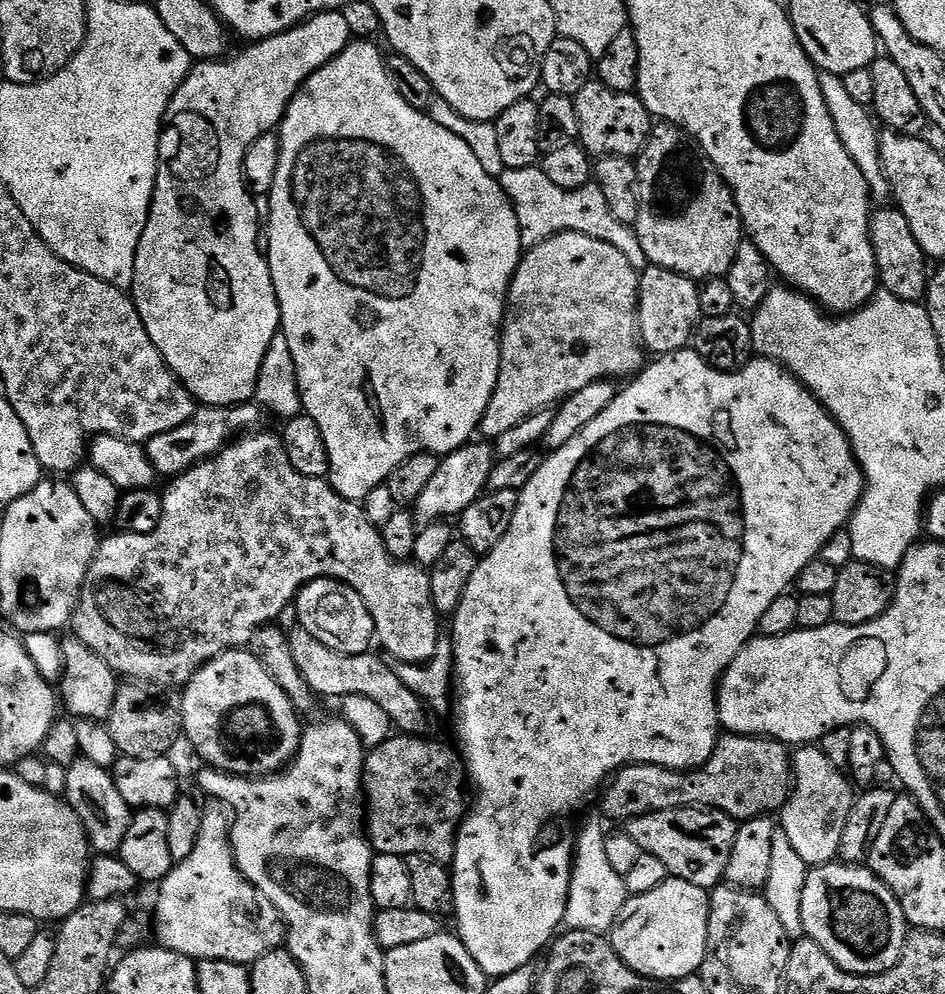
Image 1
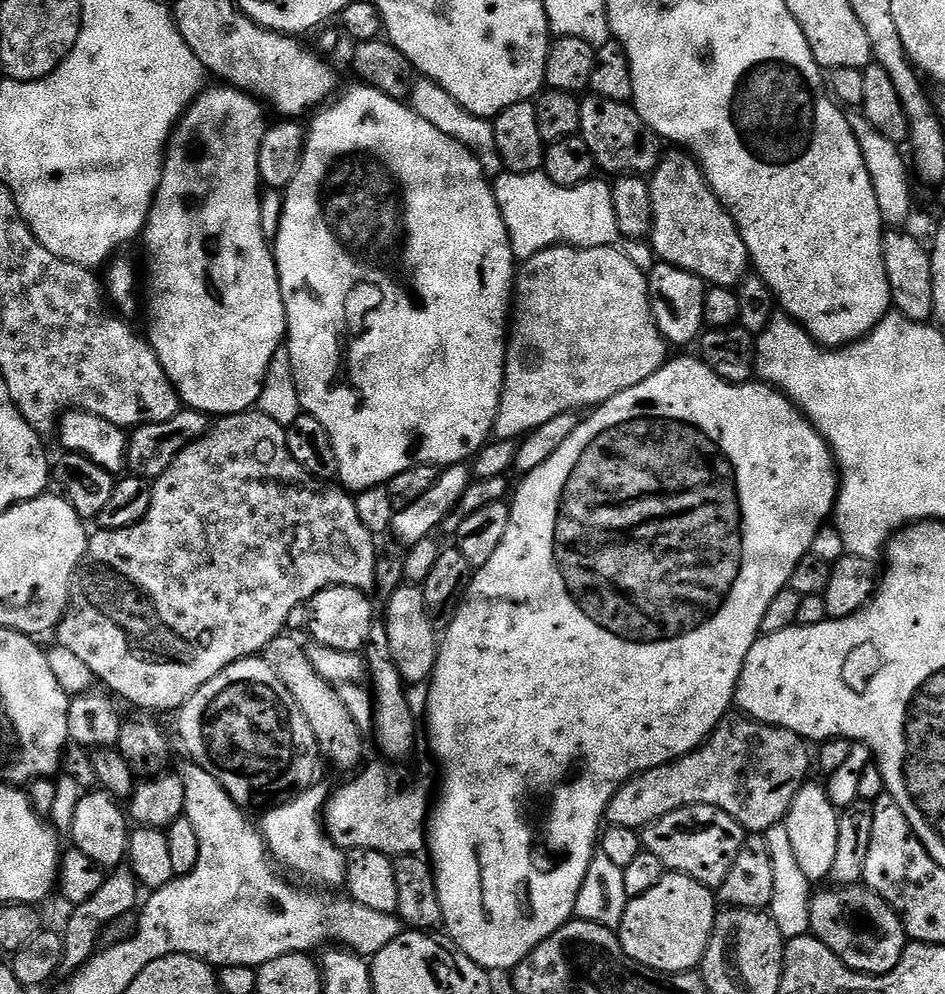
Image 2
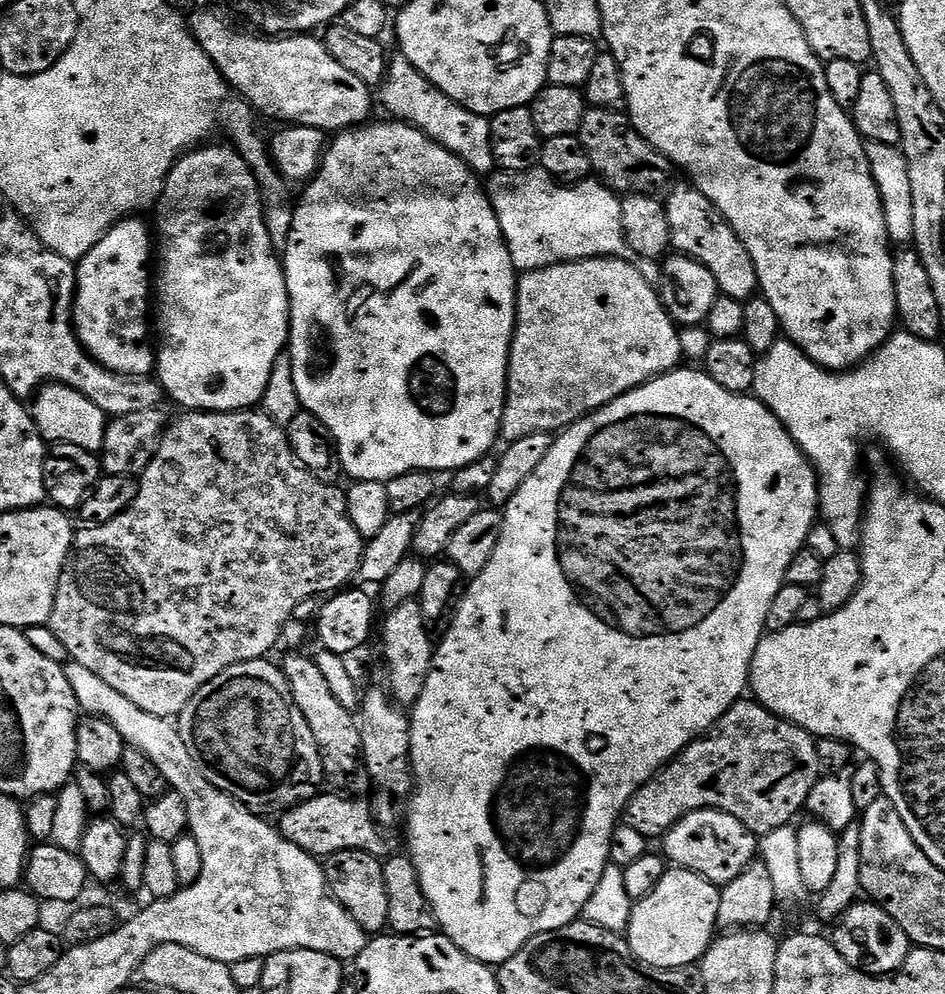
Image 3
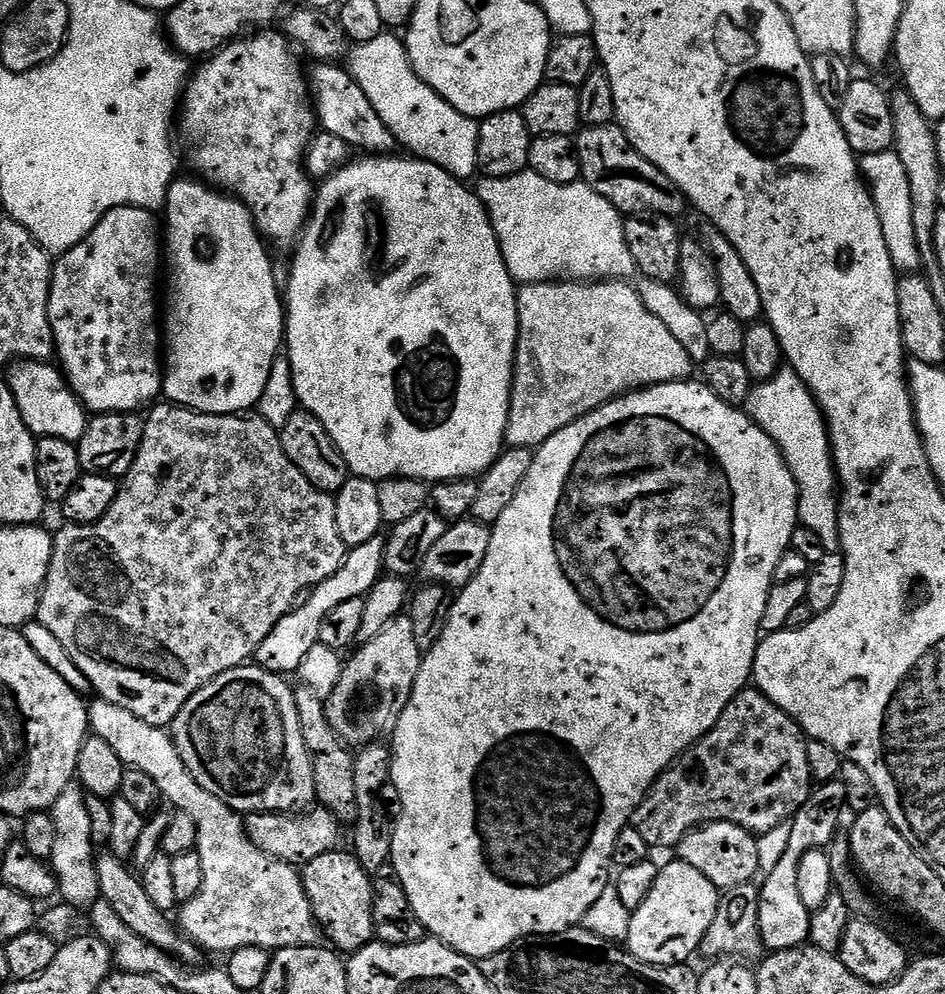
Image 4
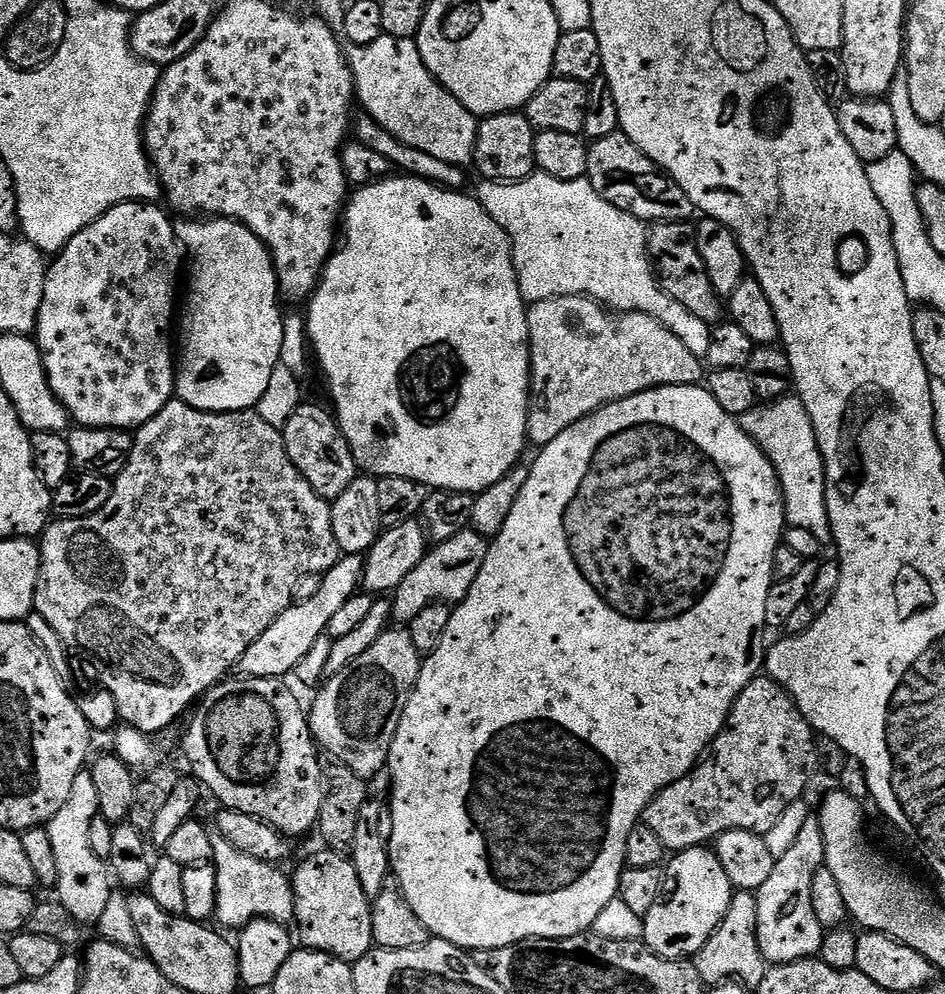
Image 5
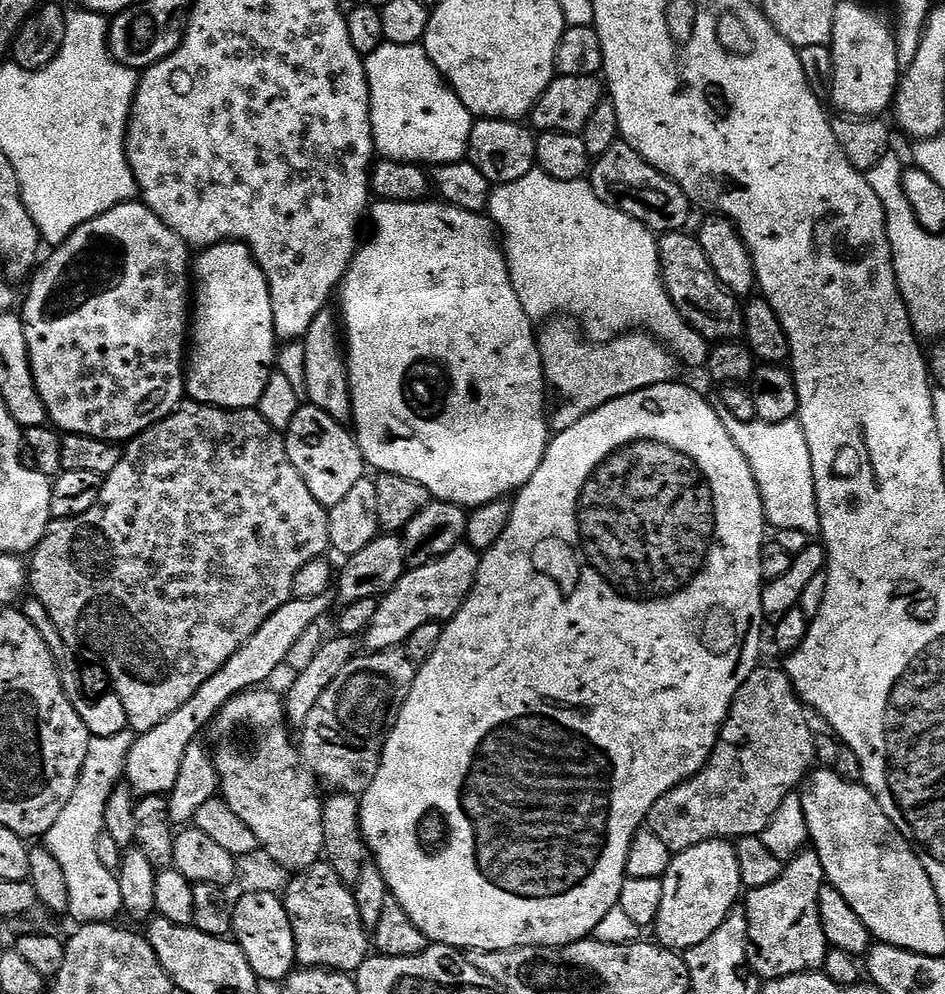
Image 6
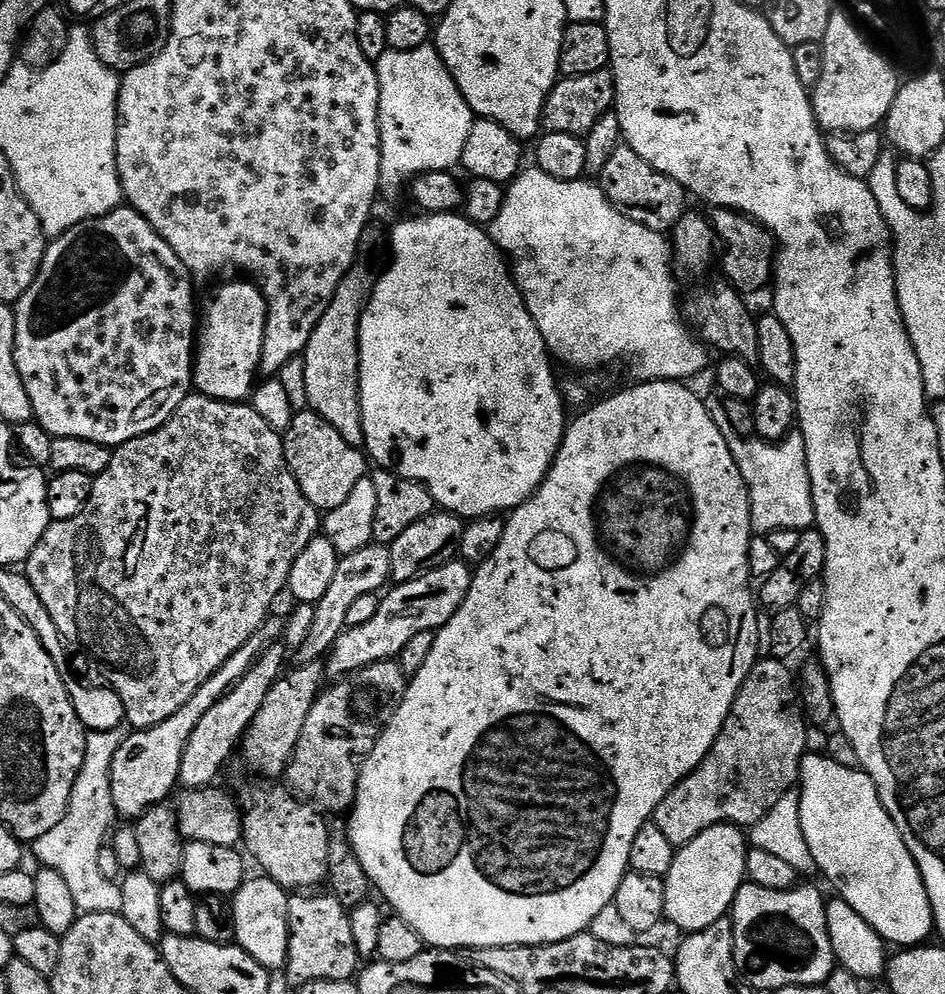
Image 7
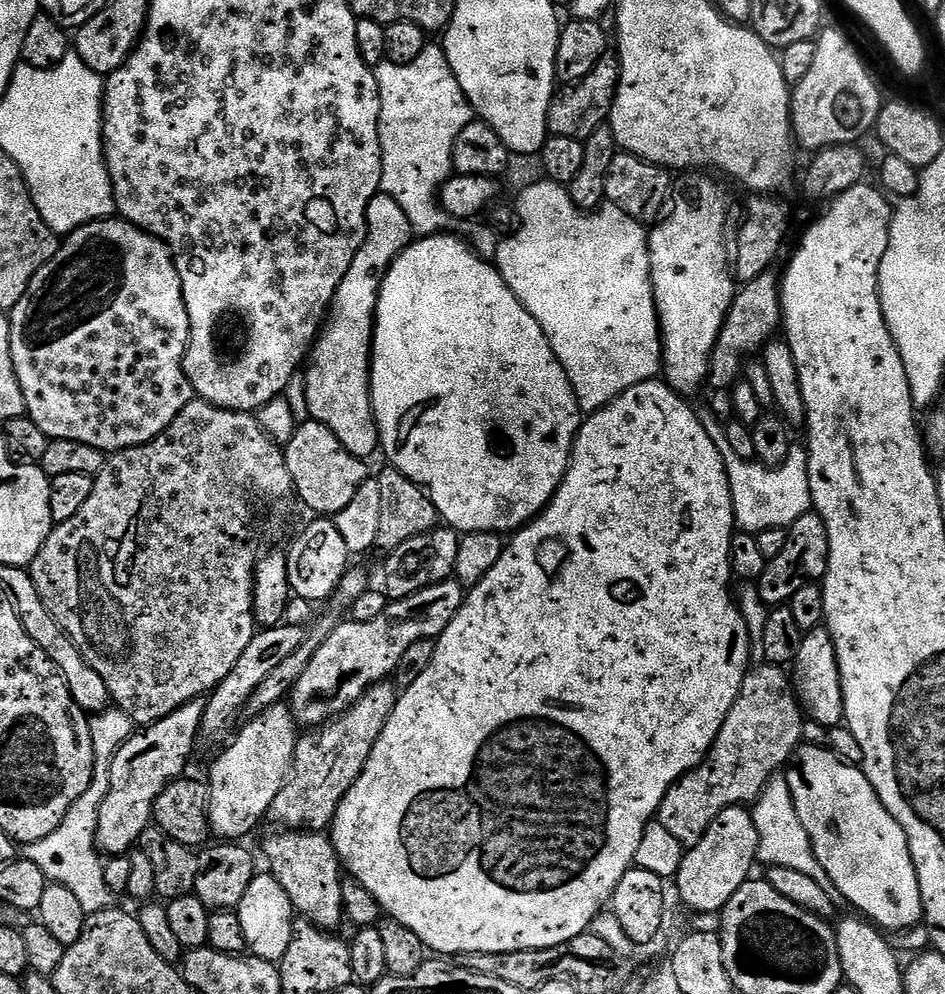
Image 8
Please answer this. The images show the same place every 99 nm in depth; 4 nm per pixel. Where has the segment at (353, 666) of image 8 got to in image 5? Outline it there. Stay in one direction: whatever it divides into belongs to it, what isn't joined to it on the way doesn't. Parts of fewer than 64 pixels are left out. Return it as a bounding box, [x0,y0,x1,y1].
[392,531,489,625]

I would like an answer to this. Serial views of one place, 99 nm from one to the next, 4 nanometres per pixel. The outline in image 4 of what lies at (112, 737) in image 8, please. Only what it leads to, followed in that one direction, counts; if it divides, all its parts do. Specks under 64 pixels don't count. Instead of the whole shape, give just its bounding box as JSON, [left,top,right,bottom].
[50,786,101,910]

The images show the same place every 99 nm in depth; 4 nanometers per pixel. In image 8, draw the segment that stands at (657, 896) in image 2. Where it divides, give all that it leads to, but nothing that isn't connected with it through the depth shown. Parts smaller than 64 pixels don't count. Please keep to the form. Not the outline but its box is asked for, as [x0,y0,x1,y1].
[674,807,758,913]

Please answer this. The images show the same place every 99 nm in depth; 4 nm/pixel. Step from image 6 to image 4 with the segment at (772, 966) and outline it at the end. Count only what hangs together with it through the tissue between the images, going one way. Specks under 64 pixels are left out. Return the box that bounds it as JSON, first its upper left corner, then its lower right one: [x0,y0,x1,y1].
[760,778,847,952]

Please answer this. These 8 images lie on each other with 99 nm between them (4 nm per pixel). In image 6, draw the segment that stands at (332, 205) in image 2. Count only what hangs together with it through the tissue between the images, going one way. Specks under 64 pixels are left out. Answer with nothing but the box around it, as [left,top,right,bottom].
[338,198,550,510]

